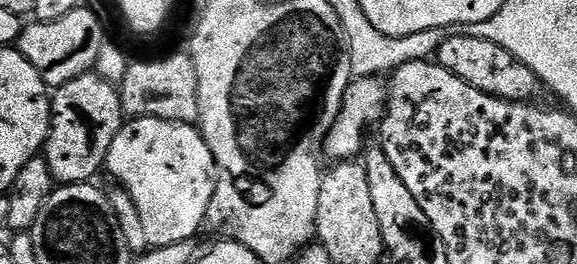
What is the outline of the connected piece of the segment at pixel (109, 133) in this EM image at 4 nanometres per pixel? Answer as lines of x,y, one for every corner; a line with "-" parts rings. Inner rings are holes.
96,74
79,75
52,93
49,106
49,136
43,155
54,181
63,184
88,184
105,167
107,150
115,142
123,123
121,94

